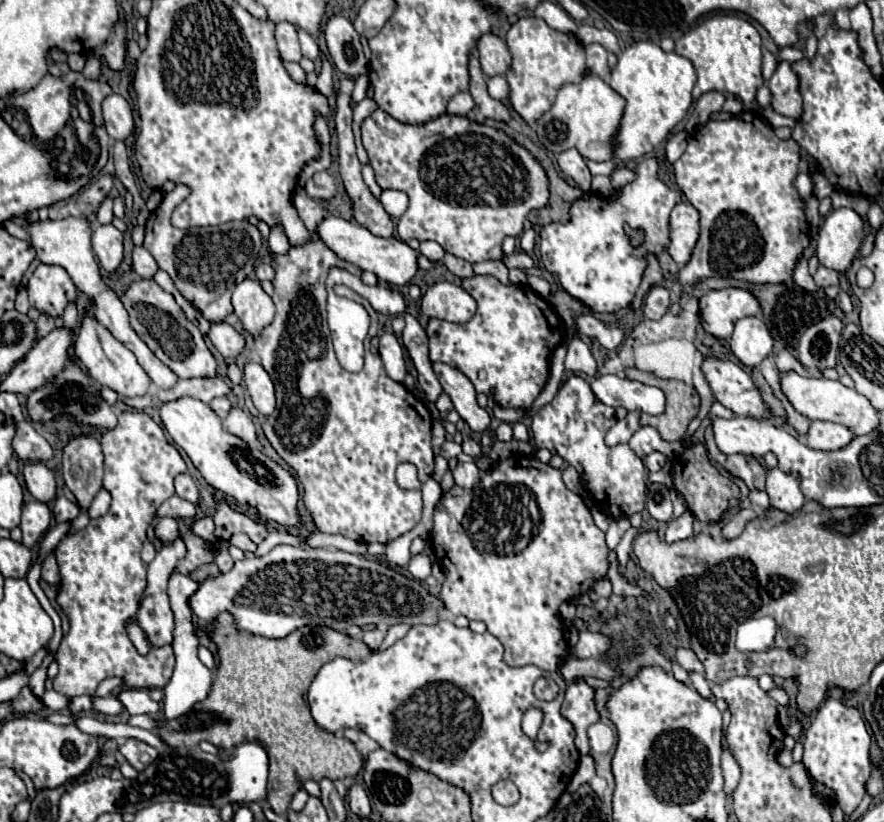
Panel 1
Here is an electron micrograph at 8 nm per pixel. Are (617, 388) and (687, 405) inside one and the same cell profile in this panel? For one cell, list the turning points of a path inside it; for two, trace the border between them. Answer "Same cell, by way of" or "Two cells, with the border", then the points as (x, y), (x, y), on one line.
Two cells, with the border (624, 376), (635, 381), (640, 381), (641, 383), (647, 385), (658, 387), (666, 395), (665, 413), (663, 413), (662, 415), (640, 414)

